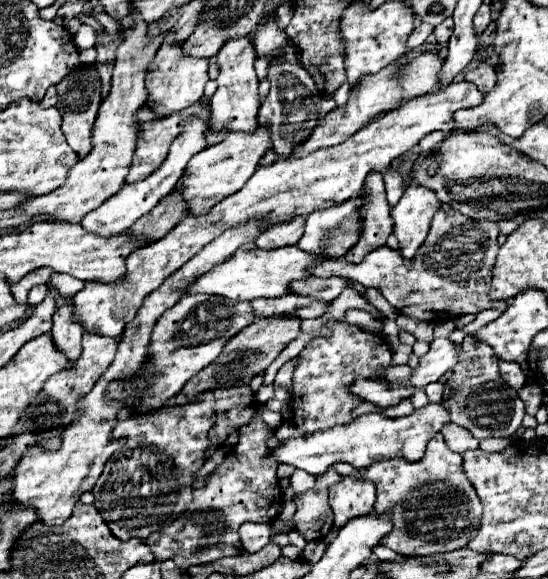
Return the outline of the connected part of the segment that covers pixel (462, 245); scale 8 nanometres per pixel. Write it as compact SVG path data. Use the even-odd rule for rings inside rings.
M456 210L450 212L436 212L432 226L430 226L430 234L426 238L426 242L418 248L414 260L404 260L400 256L398 250L390 250L386 248L378 248L374 252L370 252L366 256L366 260L362 260L360 264L348 264L344 258L340 260L322 260L316 262L308 268L310 276L318 276L318 278L330 278L330 276L338 276L338 278L348 278L348 280L356 280L360 284L364 284L366 288L378 288L382 292L382 296L404 316L410 318L426 318L430 314L436 316L436 320L440 320L442 314L450 314L450 318L456 316L464 316L464 314L478 314L482 310L488 308L496 308L496 310L506 310L506 302L494 302L488 298L488 290L490 290L490 278L492 278L492 268L494 268L494 260L498 254L498 224L492 220L474 220L468 218Z

